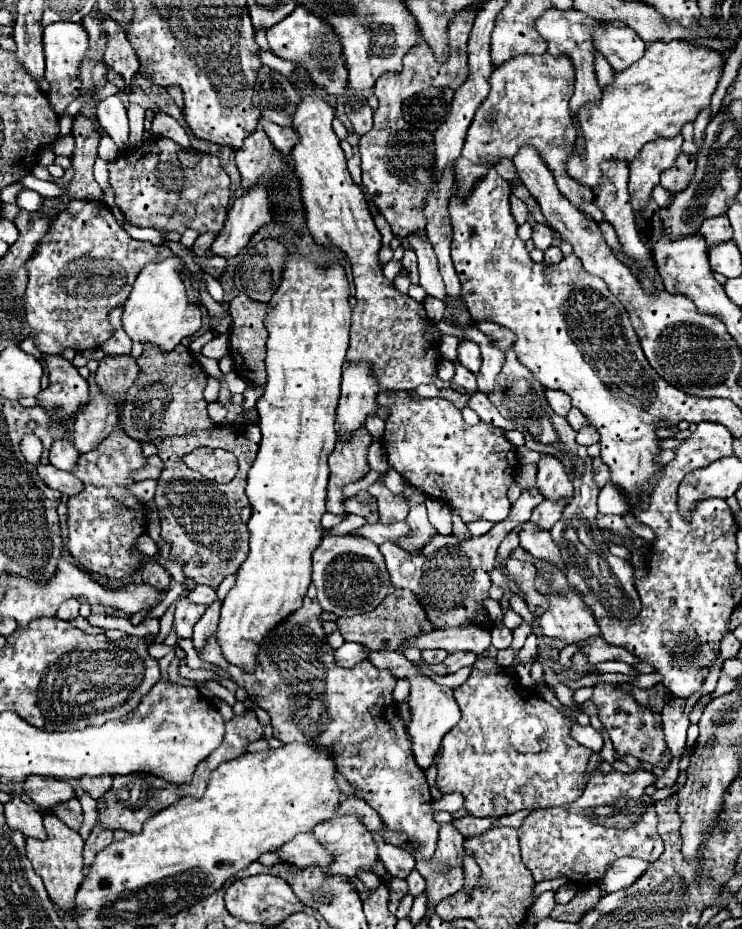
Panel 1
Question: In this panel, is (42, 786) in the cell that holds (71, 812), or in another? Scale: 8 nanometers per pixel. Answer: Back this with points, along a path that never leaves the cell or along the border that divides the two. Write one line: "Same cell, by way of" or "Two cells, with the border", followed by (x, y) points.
Two cells, with the border (47, 812), (48, 809), (52, 809), (53, 806), (62, 805), (65, 802), (68, 802), (69, 800), (76, 798), (77, 796)

